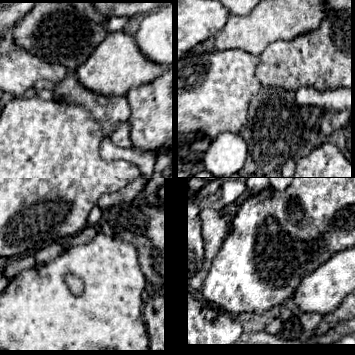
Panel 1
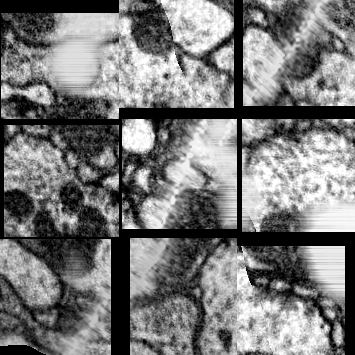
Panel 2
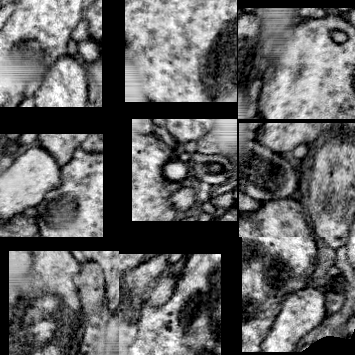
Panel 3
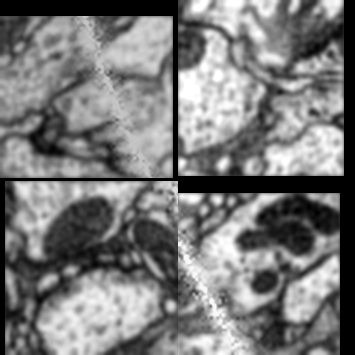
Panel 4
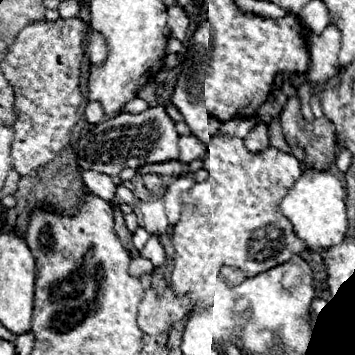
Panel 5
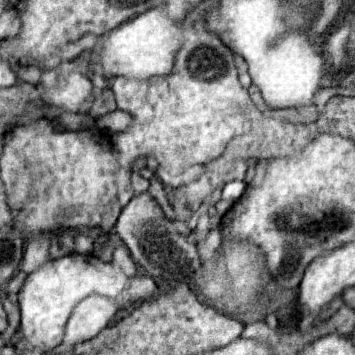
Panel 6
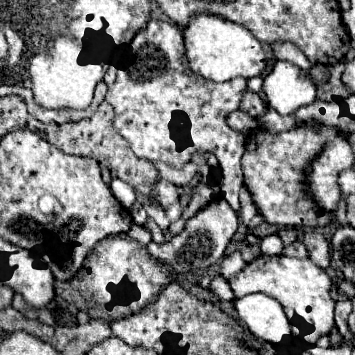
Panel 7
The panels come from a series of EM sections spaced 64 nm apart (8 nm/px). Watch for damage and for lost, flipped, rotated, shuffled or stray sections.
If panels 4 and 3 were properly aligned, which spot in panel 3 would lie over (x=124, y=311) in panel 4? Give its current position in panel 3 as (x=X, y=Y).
(x=299, y=104)

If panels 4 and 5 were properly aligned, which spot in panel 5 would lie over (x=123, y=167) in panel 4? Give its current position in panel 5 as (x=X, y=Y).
(x=237, y=122)

